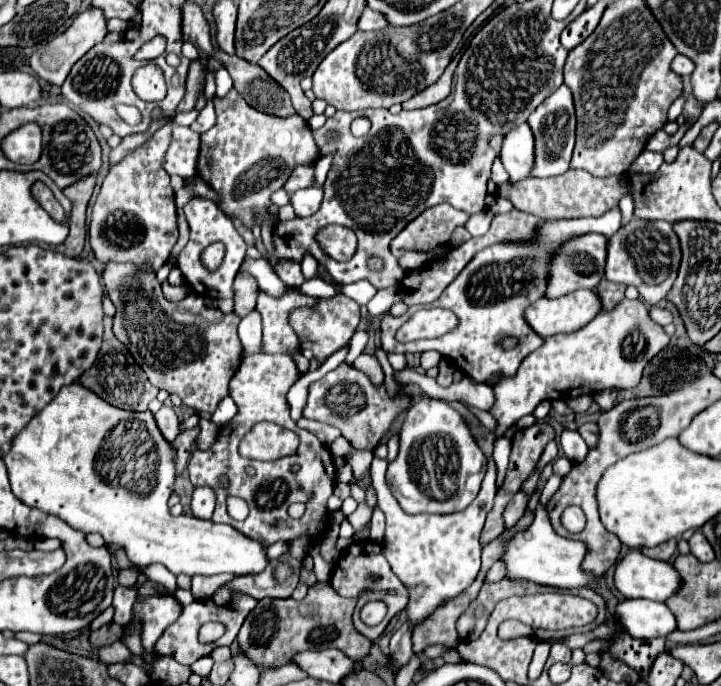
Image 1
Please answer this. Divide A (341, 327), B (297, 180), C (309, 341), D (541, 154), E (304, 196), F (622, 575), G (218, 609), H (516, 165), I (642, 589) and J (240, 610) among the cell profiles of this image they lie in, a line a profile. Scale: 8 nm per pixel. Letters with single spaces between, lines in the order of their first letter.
A C
B
D
E
F I
G J
H

